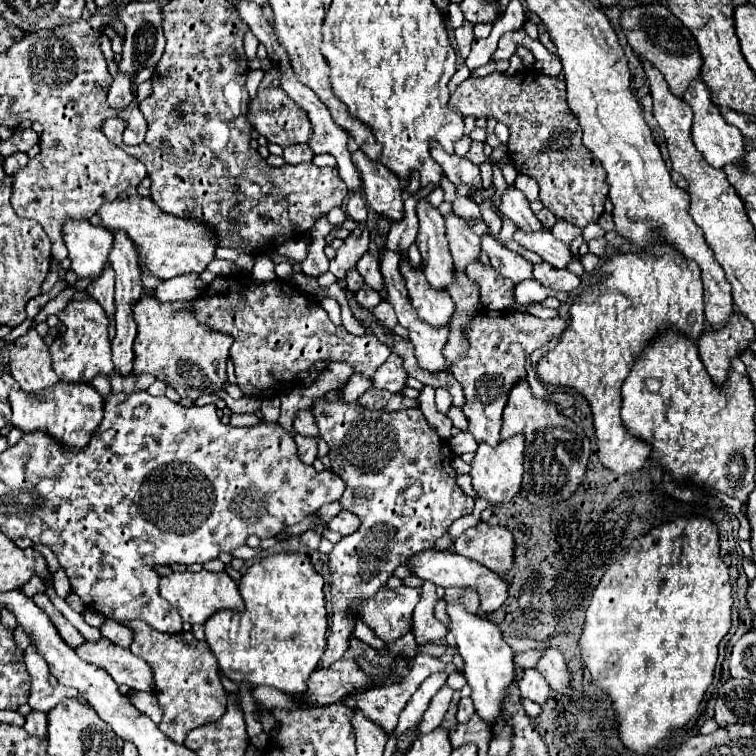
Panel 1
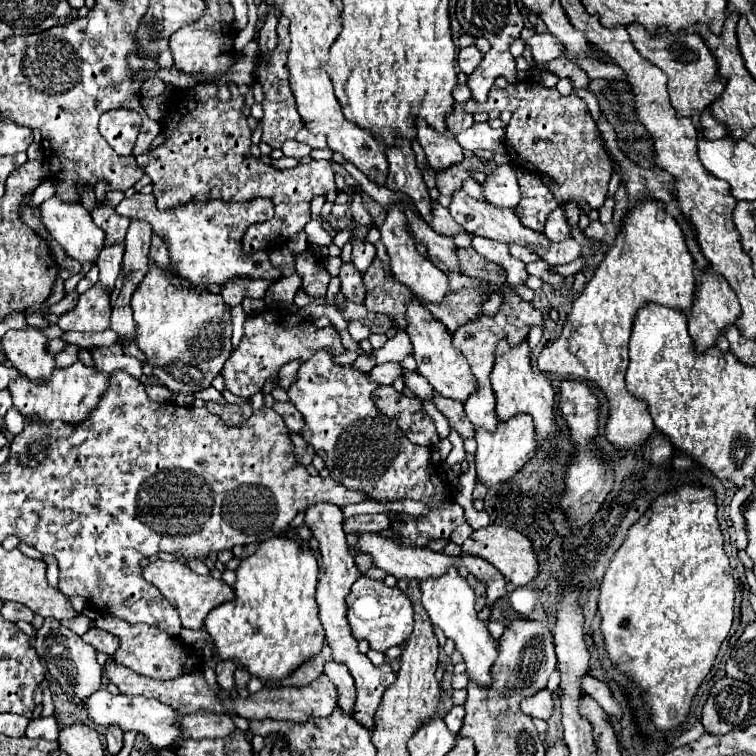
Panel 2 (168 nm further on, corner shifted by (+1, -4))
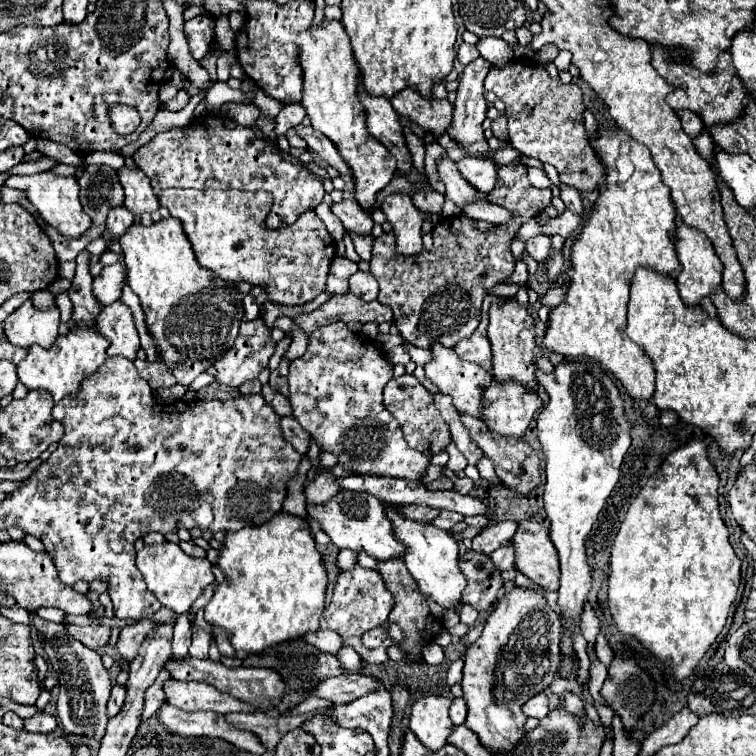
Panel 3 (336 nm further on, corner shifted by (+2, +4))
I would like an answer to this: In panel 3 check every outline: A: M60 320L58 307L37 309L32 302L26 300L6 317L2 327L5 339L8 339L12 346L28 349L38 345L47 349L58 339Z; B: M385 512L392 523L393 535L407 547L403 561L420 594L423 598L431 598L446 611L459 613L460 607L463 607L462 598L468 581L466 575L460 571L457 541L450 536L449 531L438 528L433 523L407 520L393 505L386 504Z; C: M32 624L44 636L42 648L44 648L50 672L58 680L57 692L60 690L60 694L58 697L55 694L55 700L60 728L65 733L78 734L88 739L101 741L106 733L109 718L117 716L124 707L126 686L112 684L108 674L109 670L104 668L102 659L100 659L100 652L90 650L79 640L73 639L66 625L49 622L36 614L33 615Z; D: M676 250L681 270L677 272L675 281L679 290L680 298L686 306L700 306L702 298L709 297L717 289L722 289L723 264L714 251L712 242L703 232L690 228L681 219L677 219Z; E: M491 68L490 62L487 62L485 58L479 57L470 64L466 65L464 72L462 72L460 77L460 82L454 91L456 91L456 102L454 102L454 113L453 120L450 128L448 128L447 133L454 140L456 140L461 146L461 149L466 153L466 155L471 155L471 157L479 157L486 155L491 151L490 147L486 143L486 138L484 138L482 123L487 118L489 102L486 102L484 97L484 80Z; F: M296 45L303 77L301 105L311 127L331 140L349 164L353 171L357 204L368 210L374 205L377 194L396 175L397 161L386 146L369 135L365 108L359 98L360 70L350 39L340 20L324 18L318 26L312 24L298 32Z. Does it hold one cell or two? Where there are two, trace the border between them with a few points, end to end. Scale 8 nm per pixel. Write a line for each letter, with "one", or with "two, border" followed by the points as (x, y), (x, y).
A: one
B: one
C: two, border (113, 685), (105, 704), (105, 714), (108, 719)
D: one
E: one
F: one

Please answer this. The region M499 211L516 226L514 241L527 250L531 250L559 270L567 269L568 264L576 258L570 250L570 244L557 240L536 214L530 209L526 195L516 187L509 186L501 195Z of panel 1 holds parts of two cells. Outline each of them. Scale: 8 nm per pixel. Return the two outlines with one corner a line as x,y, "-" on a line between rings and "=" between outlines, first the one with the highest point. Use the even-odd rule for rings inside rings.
509,186
501,195
499,211
524,233
543,232
544,225
530,209
526,195
516,187
=
517,229
513,237
514,241
538,254
544,262
548,262
559,270
567,269
568,264
576,258
570,250
570,244
557,240
549,229
537,233
524,233

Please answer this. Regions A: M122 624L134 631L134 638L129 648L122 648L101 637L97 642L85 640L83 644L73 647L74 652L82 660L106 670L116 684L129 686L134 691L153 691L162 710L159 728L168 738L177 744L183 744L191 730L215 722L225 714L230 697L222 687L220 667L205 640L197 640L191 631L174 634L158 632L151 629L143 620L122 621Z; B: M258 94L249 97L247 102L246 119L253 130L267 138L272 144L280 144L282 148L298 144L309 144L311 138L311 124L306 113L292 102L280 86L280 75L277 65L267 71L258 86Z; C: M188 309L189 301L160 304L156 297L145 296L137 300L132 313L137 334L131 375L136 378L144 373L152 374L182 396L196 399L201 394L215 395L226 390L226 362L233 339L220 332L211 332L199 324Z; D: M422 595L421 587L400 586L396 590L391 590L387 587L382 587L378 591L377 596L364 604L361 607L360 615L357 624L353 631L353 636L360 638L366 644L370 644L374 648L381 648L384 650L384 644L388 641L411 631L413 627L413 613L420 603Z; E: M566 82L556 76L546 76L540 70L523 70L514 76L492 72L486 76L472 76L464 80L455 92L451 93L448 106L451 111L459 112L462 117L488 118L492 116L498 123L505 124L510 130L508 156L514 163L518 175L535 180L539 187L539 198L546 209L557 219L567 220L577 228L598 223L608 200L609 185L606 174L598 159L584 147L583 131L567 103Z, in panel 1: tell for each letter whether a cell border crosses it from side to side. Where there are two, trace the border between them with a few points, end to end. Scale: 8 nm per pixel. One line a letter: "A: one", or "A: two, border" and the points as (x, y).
A: two, border (128, 649), (147, 664), (152, 676), (153, 690)
B: one
C: one
D: two, border (358, 620), (364, 621), (384, 643)
E: one

